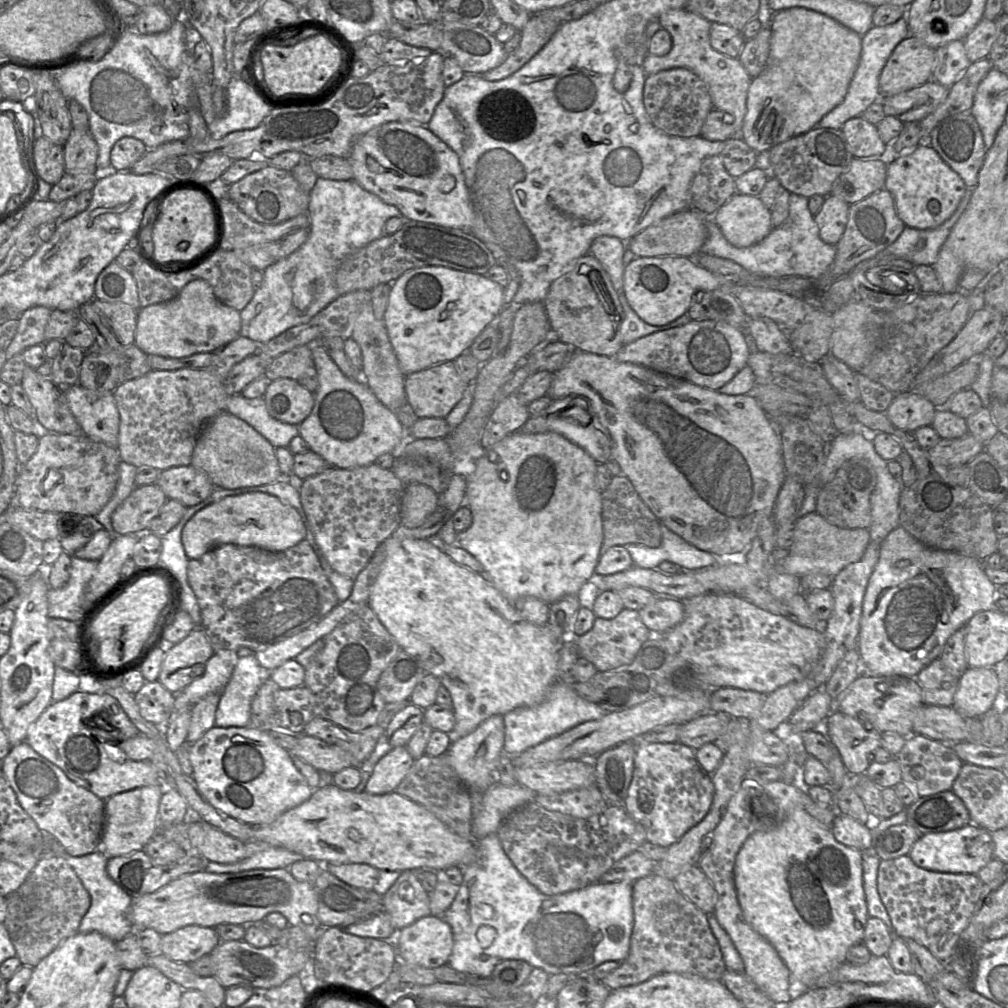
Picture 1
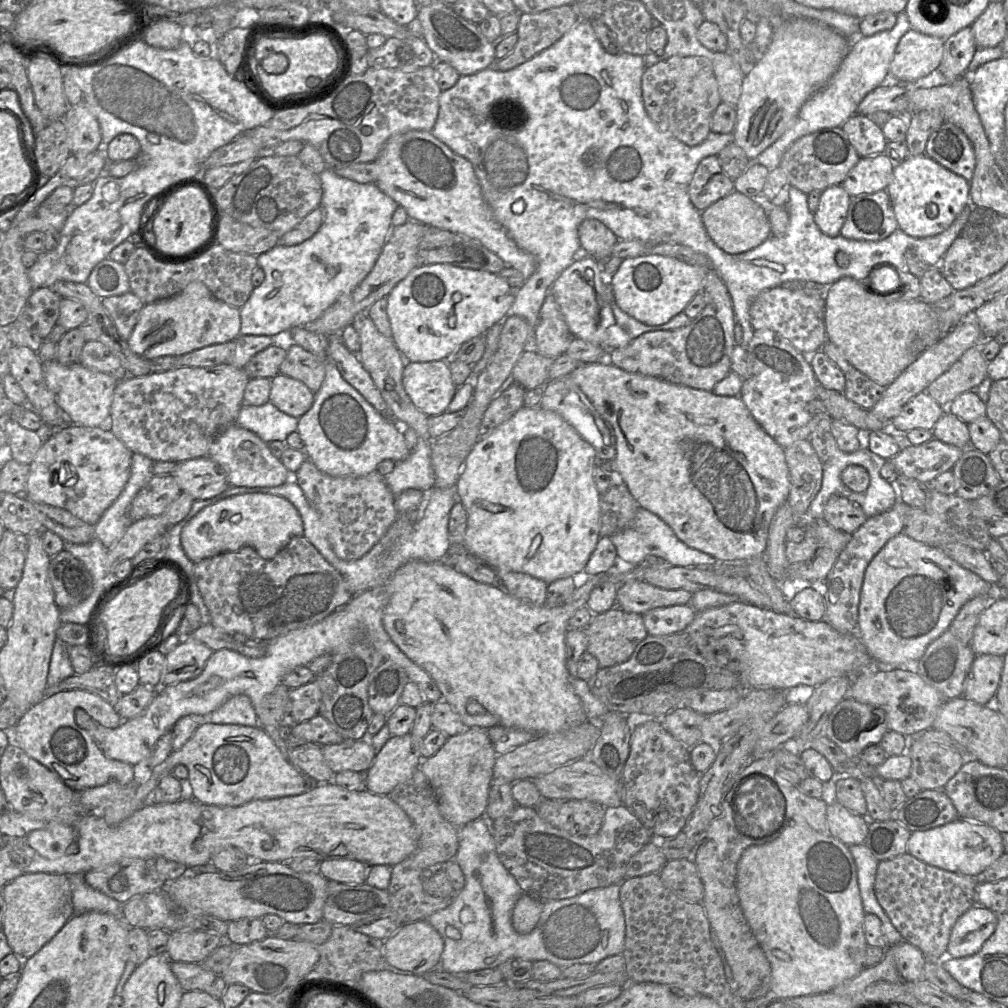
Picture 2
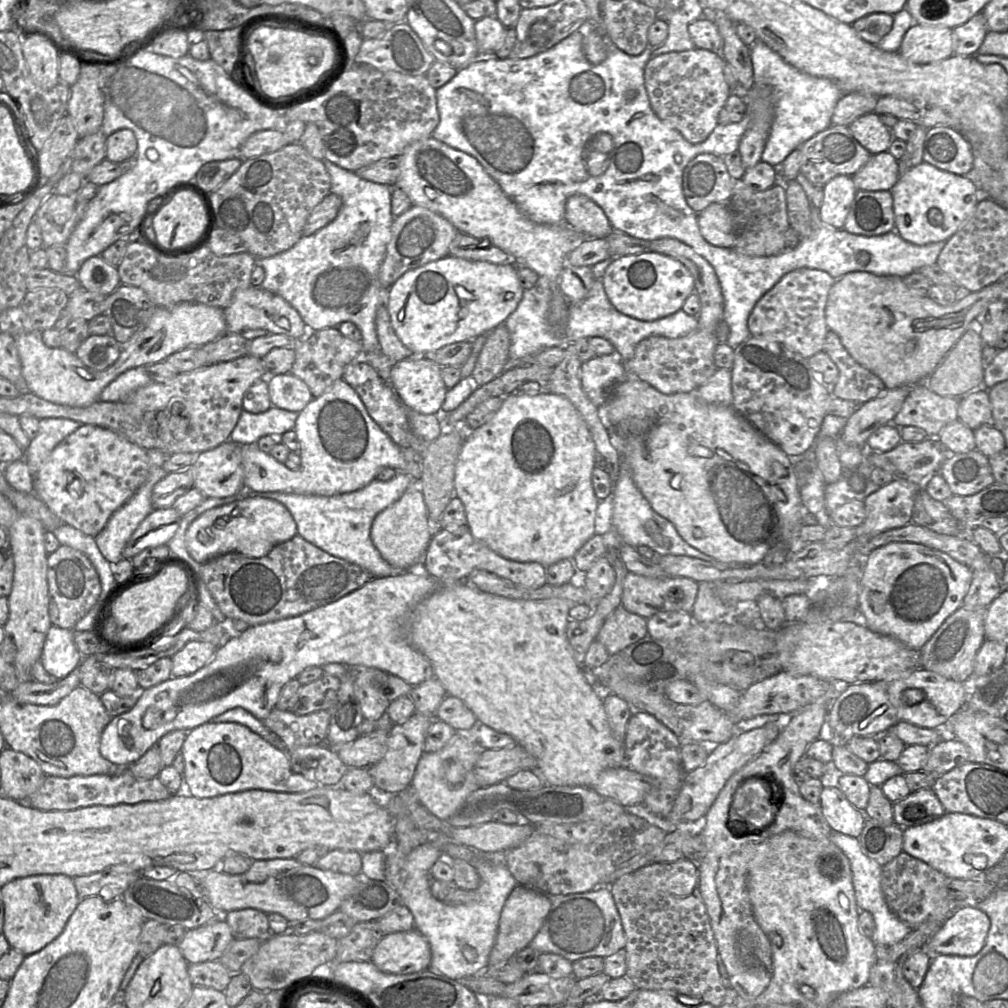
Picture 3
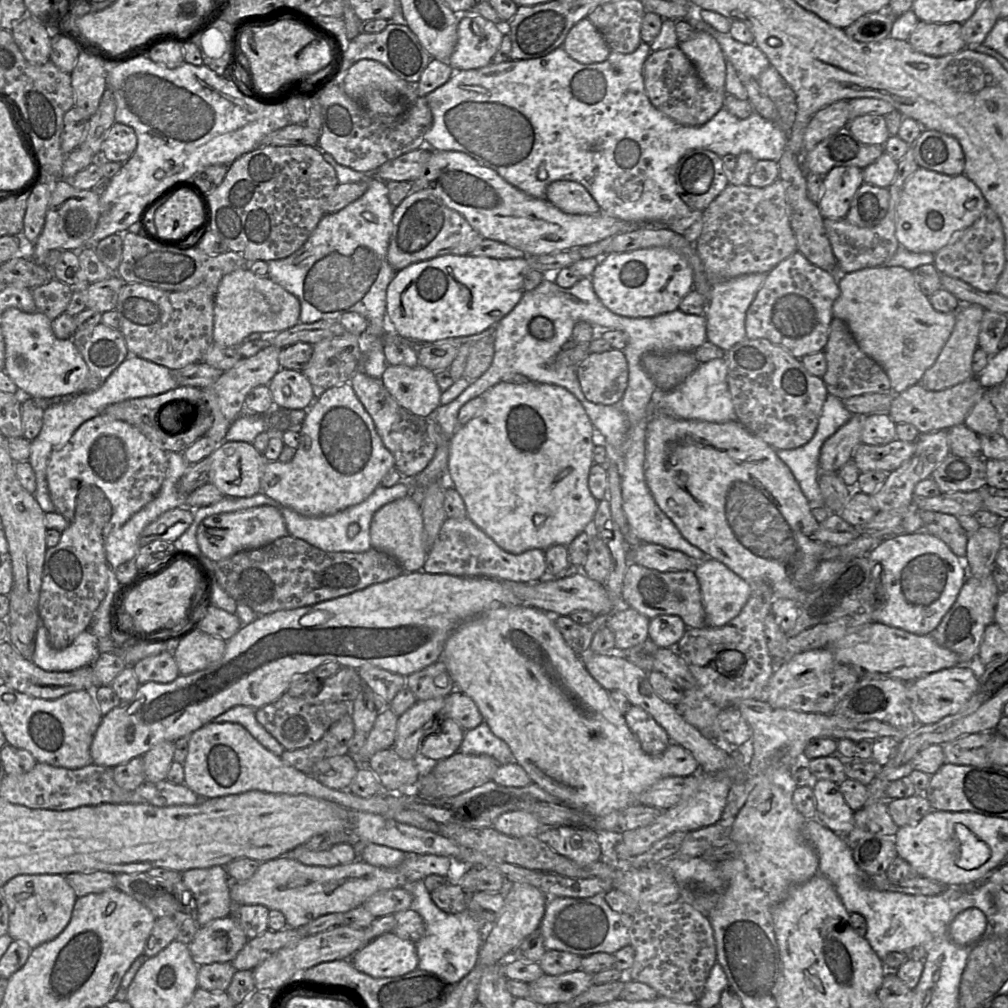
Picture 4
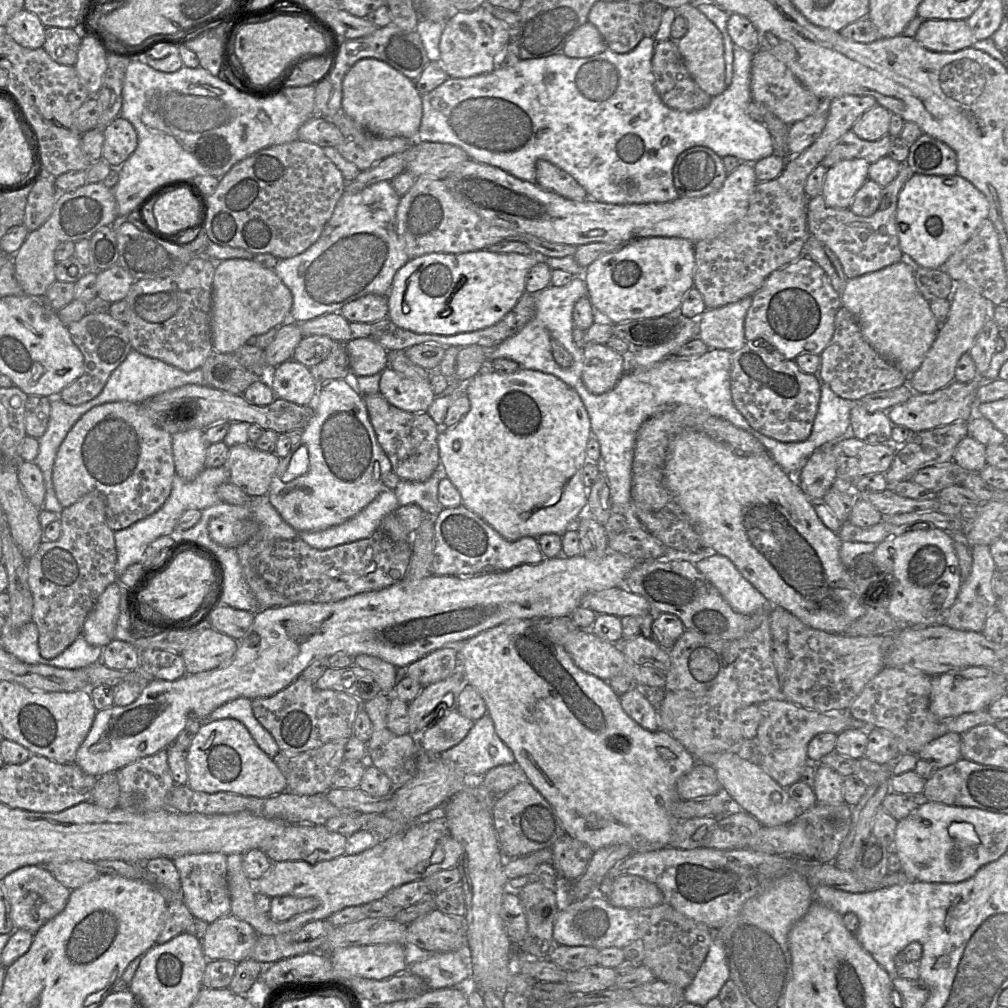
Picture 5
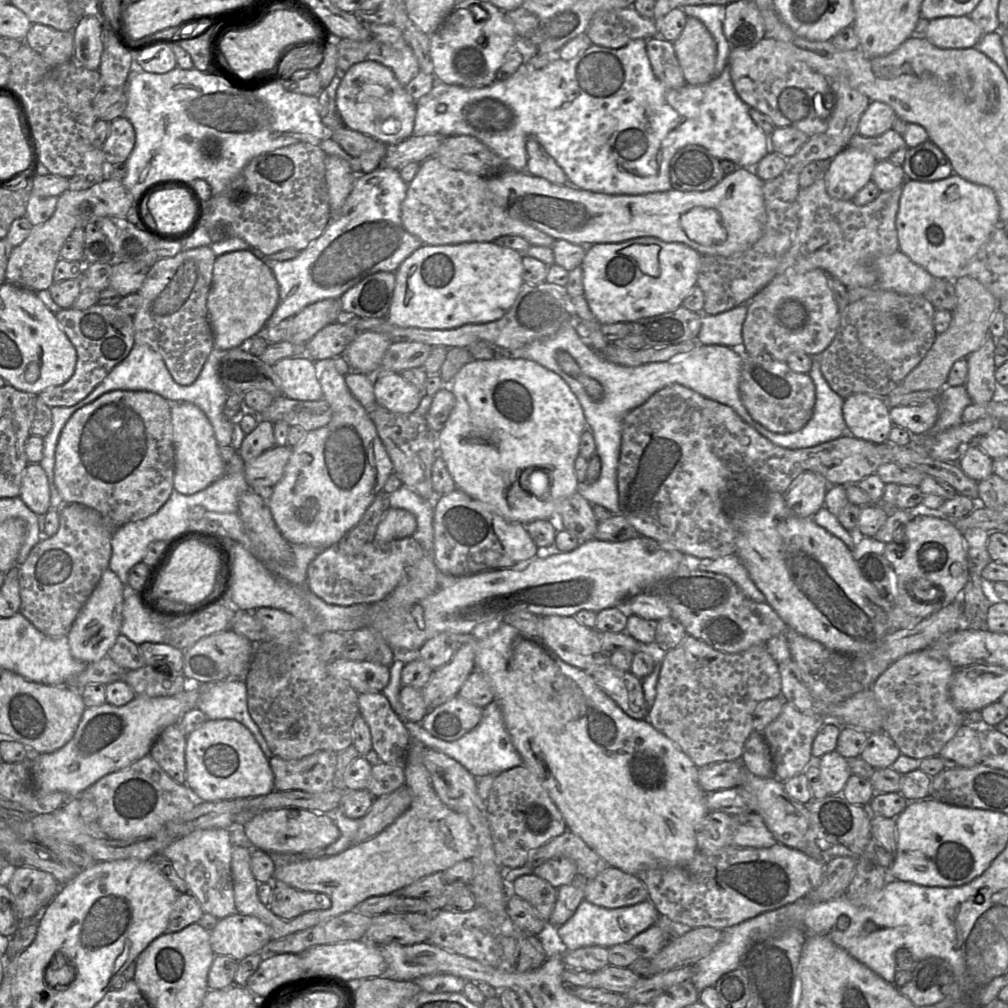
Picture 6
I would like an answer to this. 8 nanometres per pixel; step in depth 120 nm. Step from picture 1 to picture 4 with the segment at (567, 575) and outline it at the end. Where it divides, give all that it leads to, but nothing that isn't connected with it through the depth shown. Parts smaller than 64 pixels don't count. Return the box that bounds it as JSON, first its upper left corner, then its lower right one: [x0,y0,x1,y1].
[447,381,603,554]

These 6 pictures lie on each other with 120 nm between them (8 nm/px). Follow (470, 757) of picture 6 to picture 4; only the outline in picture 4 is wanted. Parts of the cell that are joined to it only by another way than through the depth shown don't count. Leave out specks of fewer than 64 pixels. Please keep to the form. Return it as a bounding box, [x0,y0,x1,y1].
[458,722,513,764]

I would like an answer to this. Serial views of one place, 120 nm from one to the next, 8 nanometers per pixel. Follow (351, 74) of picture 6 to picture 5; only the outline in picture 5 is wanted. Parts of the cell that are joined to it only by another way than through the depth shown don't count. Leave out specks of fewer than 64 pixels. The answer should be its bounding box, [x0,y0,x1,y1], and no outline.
[341,58,422,140]

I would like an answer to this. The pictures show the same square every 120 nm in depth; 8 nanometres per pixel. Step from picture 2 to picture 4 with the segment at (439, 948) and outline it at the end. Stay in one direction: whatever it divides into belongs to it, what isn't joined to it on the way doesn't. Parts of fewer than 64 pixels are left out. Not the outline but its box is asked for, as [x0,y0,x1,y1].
[349,932,418,978]

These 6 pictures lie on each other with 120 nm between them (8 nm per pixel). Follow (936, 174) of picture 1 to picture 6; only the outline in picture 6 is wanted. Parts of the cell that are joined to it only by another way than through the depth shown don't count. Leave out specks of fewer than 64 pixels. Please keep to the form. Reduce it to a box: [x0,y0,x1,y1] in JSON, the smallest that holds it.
[896,173,1000,280]

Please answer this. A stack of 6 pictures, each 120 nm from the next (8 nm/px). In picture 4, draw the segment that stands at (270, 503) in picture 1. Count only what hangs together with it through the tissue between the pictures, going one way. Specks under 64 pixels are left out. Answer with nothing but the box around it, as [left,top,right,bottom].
[196,505,287,563]

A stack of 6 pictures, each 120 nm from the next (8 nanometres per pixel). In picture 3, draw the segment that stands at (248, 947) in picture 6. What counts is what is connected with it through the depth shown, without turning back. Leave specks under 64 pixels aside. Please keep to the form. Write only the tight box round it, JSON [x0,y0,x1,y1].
[178,915,235,964]

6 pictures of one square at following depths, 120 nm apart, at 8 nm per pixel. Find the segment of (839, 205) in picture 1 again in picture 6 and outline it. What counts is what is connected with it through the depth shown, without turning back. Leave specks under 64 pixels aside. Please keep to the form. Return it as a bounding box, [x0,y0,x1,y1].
[827,146,878,200]

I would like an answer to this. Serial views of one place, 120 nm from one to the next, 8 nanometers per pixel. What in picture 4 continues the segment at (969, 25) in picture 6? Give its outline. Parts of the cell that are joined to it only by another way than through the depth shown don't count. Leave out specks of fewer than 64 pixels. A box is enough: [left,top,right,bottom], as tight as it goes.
[907,21,967,56]

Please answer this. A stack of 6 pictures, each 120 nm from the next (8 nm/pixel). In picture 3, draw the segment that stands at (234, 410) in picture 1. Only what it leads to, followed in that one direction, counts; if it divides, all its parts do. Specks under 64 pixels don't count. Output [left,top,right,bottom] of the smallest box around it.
[230,406,298,445]

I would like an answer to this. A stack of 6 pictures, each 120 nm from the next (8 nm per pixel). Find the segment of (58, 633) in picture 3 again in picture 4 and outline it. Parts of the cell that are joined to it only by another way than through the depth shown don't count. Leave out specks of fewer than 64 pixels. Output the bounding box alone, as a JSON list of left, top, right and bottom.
[31,625,100,672]

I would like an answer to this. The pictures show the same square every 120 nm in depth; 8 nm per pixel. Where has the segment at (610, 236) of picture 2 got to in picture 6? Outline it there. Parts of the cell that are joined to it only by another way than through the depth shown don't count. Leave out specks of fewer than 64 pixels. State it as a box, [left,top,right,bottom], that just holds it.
[525,137,568,185]

